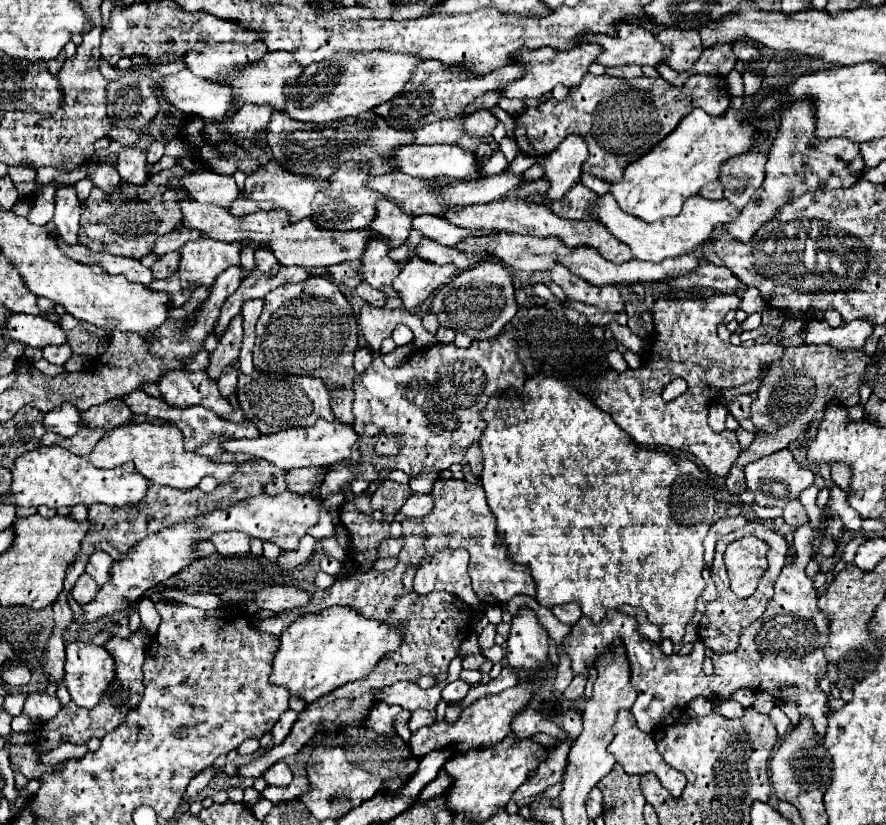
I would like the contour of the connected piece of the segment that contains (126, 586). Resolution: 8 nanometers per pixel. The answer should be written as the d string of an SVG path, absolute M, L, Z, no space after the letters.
M282 492L282 494L262 494L254 498L240 500L238 504L226 508L226 510L214 510L208 512L206 516L196 516L190 522L182 522L170 528L164 528L162 532L154 536L146 536L146 540L138 542L122 560L116 560L112 570L110 570L110 580L100 588L96 598L88 604L82 606L82 622L90 624L96 622L102 616L110 616L114 612L126 610L130 604L138 602L146 590L154 588L156 584L166 582L170 576L186 568L192 560L200 558L200 552L196 550L198 542L210 540L212 534L226 532L226 530L240 530L252 538L258 538L262 542L272 542L280 550L290 552L298 548L298 540L308 532L310 526L316 524L318 512L320 512L320 502L308 494L298 496L292 492Z

